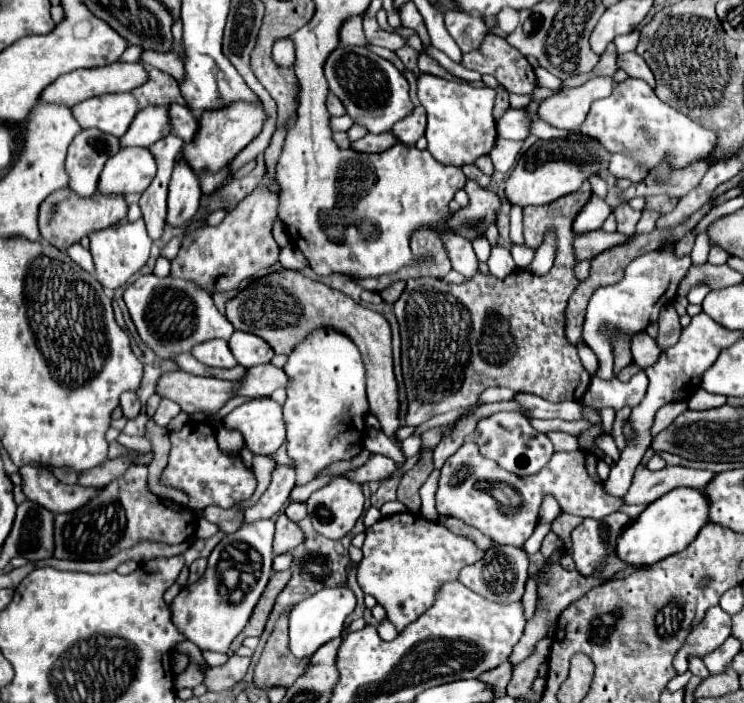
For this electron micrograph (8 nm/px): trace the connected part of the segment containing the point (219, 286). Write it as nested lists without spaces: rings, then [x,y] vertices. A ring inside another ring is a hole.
[[[255,187],[245,199],[241,199],[217,227],[203,227],[183,239],[179,255],[171,261],[171,275],[193,279],[201,287],[215,291],[239,289],[249,277],[255,277],[259,269],[277,263],[279,247],[273,239],[273,223],[279,211],[279,191],[269,187]]]

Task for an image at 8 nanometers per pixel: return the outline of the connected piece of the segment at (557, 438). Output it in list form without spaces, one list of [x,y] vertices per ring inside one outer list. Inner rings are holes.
[[[553,431],[549,433],[549,439],[553,441],[555,445],[555,451],[565,451],[565,453],[573,453],[573,451],[579,451],[579,441],[569,435],[569,433],[559,433],[559,431]]]

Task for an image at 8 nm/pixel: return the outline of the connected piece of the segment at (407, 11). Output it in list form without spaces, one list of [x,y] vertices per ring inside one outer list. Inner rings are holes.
[[[407,1],[407,3],[403,3],[403,7],[399,9],[399,15],[401,15],[401,25],[415,29],[415,31],[417,31],[417,35],[421,37],[423,45],[427,45],[427,43],[429,43],[427,27],[425,27],[425,23],[423,23],[423,17],[421,17],[421,13],[417,11],[415,3],[413,3],[413,1]]]

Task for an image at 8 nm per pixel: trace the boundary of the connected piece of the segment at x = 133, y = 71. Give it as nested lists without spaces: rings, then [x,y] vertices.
[[[113,63],[113,65],[105,65],[105,67],[93,67],[93,69],[81,69],[81,71],[71,71],[61,75],[59,79],[55,79],[51,85],[47,85],[39,97],[39,101],[43,103],[57,103],[57,105],[65,105],[65,107],[73,107],[85,99],[97,97],[97,95],[105,95],[105,93],[121,93],[121,91],[129,91],[135,89],[137,85],[145,83],[145,69],[139,63]]]

